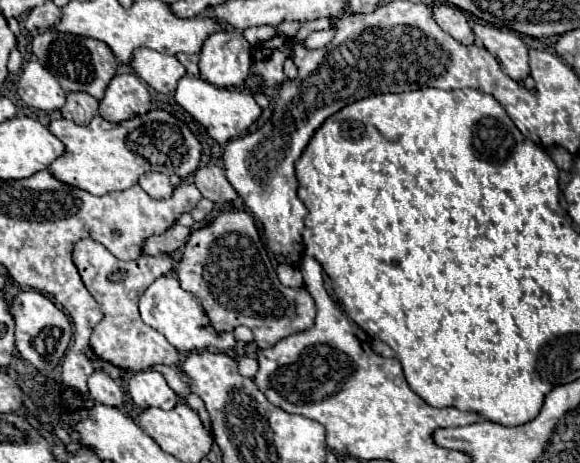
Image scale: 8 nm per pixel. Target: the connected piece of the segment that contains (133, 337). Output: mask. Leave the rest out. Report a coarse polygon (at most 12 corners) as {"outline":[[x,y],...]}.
{"outline":[[81,239],[73,261],[101,303],[99,359],[125,371],[179,363],[145,325],[139,295],[173,269],[169,255],[115,259]]}

